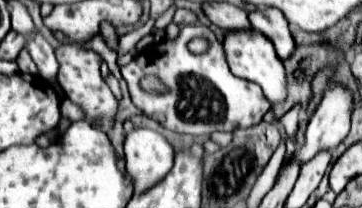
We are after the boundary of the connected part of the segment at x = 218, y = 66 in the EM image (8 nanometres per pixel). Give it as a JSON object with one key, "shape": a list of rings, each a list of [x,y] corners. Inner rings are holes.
{"shape":[[[184,25],[176,41],[166,41],[166,51],[142,51],[122,67],[122,75],[128,83],[134,105],[144,115],[158,121],[162,127],[184,135],[200,137],[212,135],[214,131],[250,129],[258,125],[272,107],[256,83],[232,75],[220,41],[204,25]],[[194,37],[204,37],[208,41],[208,49],[200,55],[188,49],[188,41]],[[150,73],[166,83],[168,93],[152,95],[142,91],[140,79]]]}

